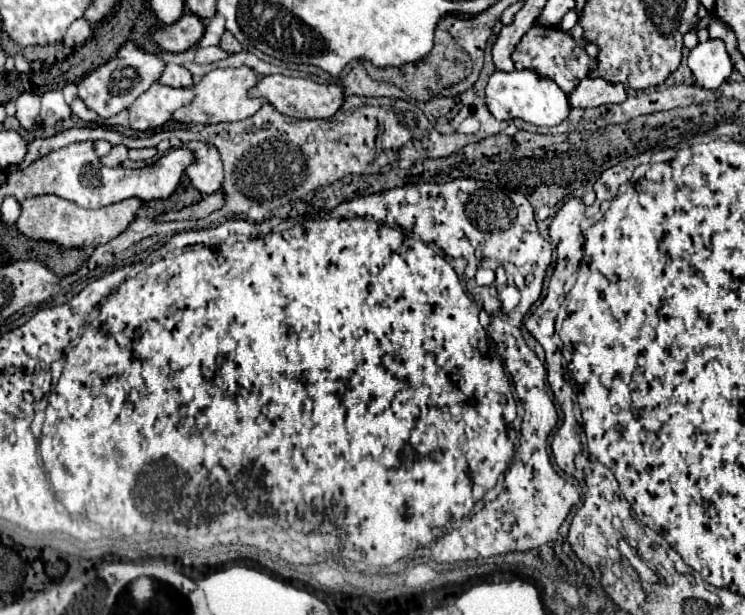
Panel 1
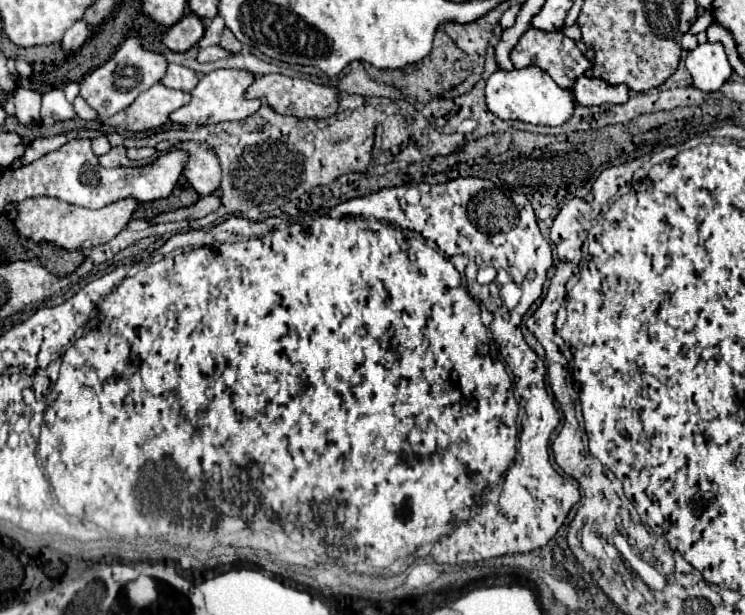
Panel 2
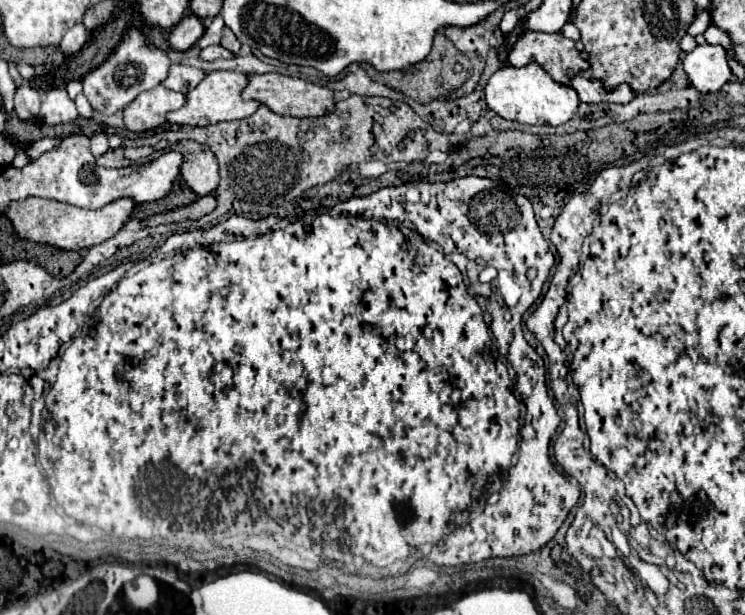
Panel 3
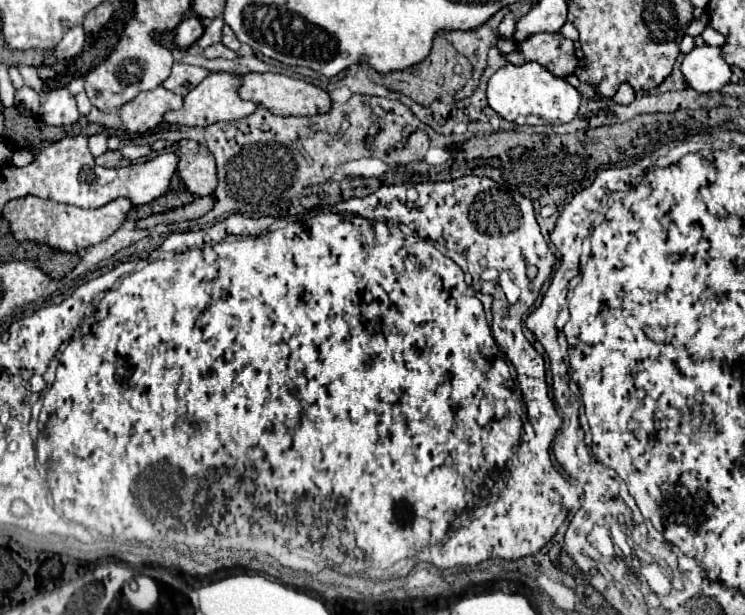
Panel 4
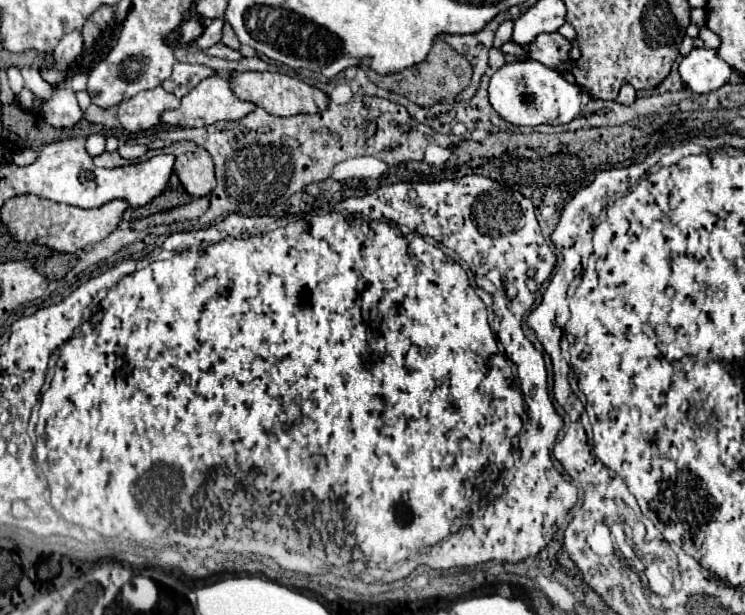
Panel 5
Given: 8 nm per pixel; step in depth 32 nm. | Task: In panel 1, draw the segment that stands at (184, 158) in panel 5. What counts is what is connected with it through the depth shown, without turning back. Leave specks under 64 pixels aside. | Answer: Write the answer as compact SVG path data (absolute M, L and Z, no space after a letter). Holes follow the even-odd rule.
M208 142L182 144L194 154L194 162L186 168L186 176L200 194L214 194L222 188L222 160L218 150Z

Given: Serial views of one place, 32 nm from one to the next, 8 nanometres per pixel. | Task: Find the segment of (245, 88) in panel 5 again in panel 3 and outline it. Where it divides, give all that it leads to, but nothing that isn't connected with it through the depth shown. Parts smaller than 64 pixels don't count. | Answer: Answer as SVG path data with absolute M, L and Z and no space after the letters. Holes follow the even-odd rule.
M250 74L248 84L242 90L244 100L258 100L260 104L268 106L274 114L280 116L296 116L296 118L306 118L306 116L324 116L334 110L334 98L332 90L316 86L312 82L300 80L300 78L290 78L284 74Z

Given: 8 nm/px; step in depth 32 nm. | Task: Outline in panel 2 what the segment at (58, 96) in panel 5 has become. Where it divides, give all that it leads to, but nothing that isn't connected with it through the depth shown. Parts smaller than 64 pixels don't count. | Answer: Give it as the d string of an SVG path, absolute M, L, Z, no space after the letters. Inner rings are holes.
M50 90L42 96L42 122L44 124L56 124L64 120L72 120L76 116L72 102L66 100L64 90Z

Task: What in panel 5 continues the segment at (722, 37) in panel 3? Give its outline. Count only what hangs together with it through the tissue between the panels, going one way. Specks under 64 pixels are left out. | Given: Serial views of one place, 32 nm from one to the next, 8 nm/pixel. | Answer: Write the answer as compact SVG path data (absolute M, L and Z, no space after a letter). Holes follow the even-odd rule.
M702 26L702 28L700 28L698 38L704 42L704 46L706 46L706 48L718 48L718 46L720 46L720 38L718 38L710 28L706 28L706 26Z

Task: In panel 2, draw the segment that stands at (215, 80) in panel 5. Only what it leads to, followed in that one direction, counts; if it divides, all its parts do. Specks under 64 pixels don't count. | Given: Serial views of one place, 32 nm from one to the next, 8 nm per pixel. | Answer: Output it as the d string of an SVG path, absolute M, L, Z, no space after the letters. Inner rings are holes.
M214 70L210 74L206 74L198 86L190 92L190 102L178 110L174 110L168 118L176 124L184 124L184 126L206 126L206 124L218 124L218 122L226 122L226 120L244 120L248 116L252 116L258 108L260 108L260 100L246 100L244 98L244 90L252 84L254 74L246 72L246 70Z

